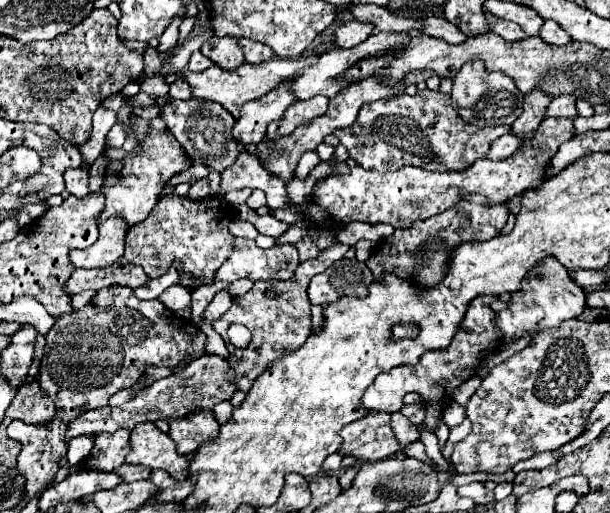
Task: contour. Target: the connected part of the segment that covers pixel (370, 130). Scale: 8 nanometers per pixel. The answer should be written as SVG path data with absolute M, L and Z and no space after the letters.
M419 91L417 95L393 95L389 99L379 99L365 103L353 125L337 129L335 137L347 147L351 159L363 169L377 171L397 171L405 165L421 167L425 171L463 171L471 167L477 159L485 157L489 143L509 133L509 125L501 127L469 127L461 123L457 111L451 107L451 97L441 91Z

